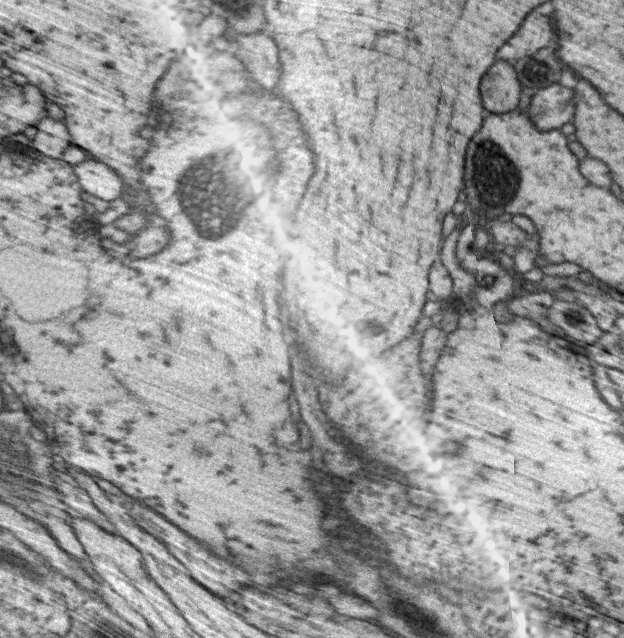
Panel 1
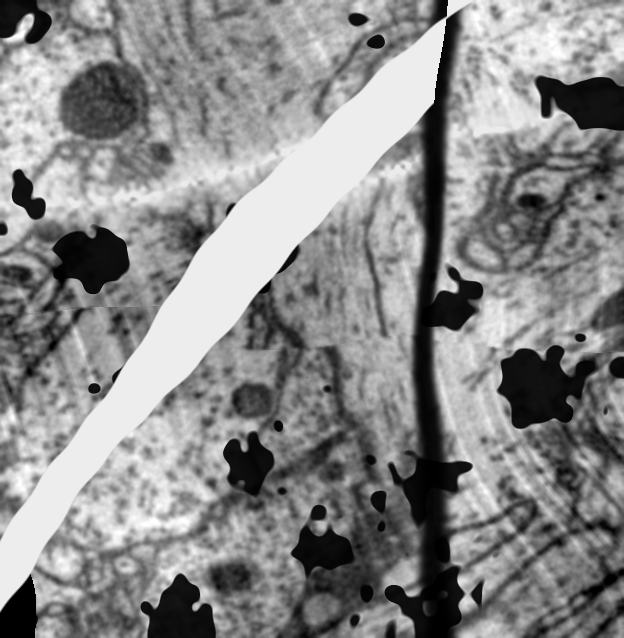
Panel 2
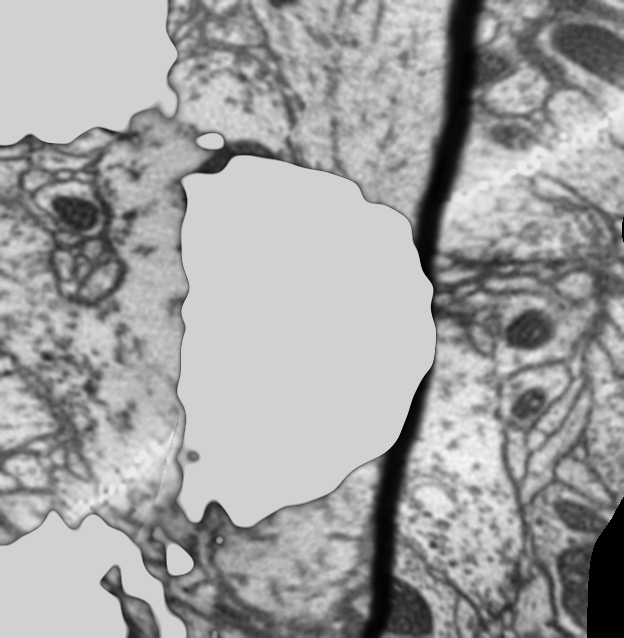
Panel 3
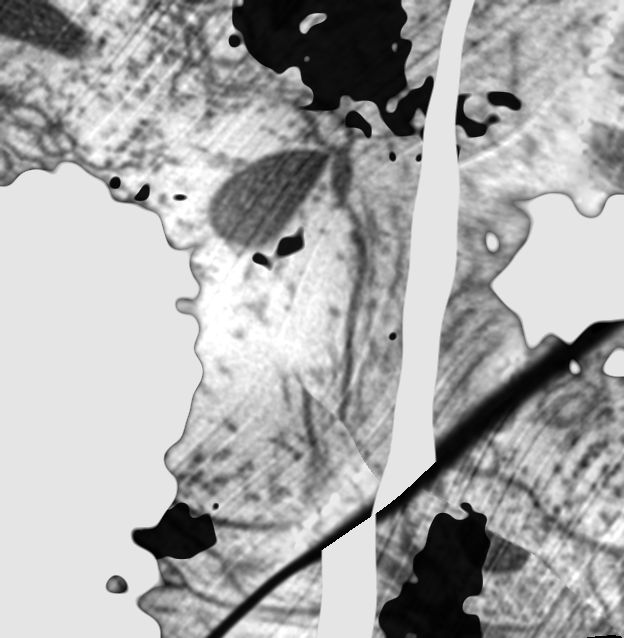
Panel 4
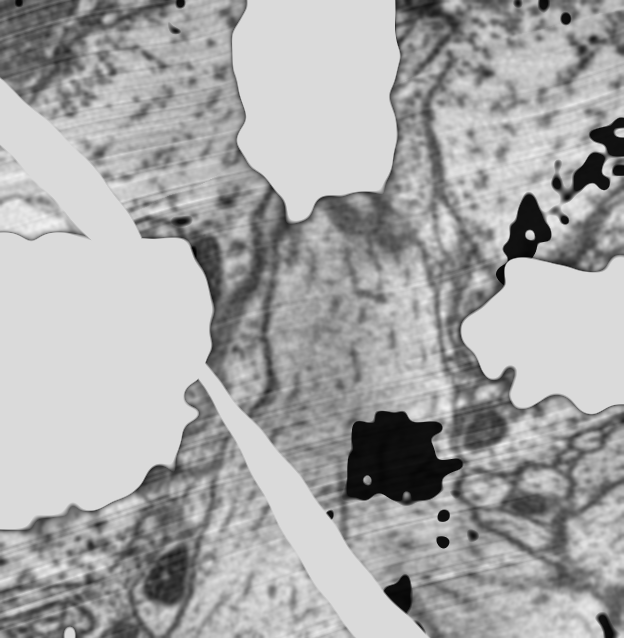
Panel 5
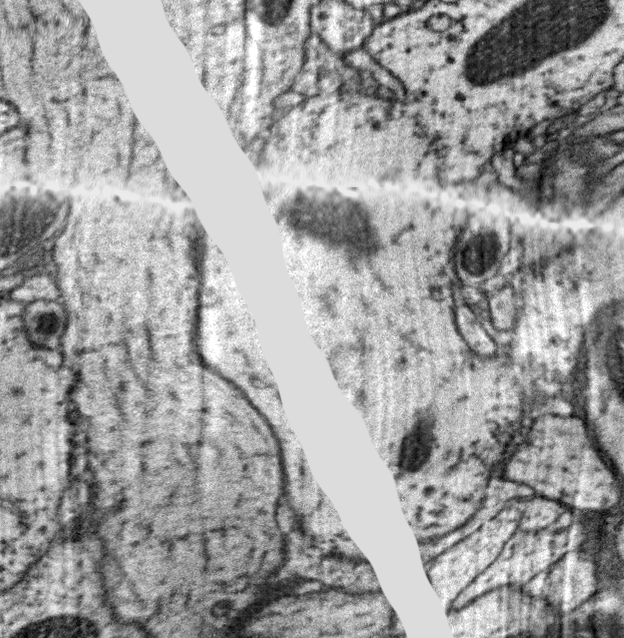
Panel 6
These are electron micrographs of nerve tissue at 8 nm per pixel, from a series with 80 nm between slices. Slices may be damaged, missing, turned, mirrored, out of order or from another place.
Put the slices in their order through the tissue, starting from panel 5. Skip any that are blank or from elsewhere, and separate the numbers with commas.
5, 1, 2, 4, 3, 6

